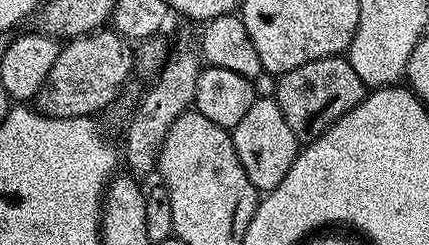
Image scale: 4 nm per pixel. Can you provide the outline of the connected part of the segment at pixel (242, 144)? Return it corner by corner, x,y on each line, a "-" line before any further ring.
258,96
231,132
239,163
243,163
243,171
247,171
247,179
251,179
253,186
258,191
268,191
284,185
287,171
291,171
291,163
297,158
299,142
287,119
283,119
283,111
279,111
276,100
272,96

